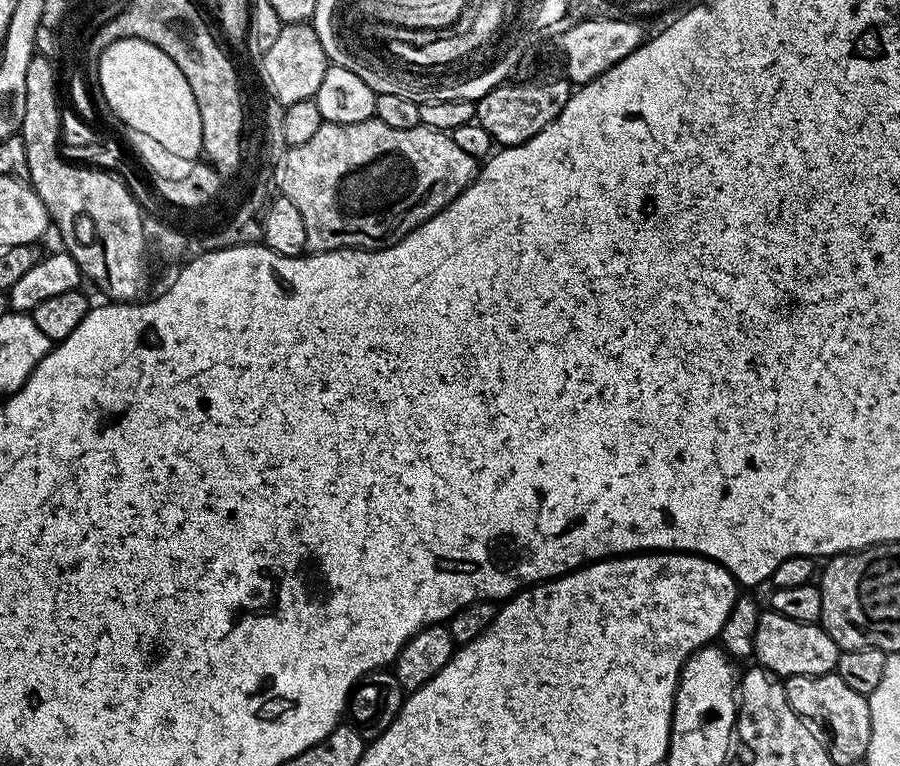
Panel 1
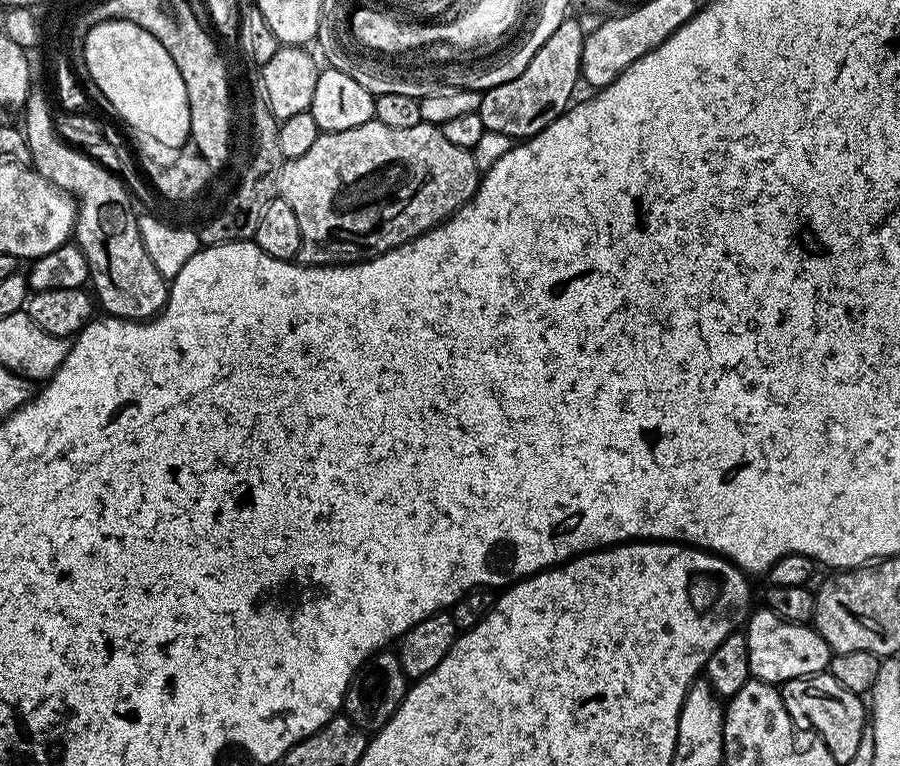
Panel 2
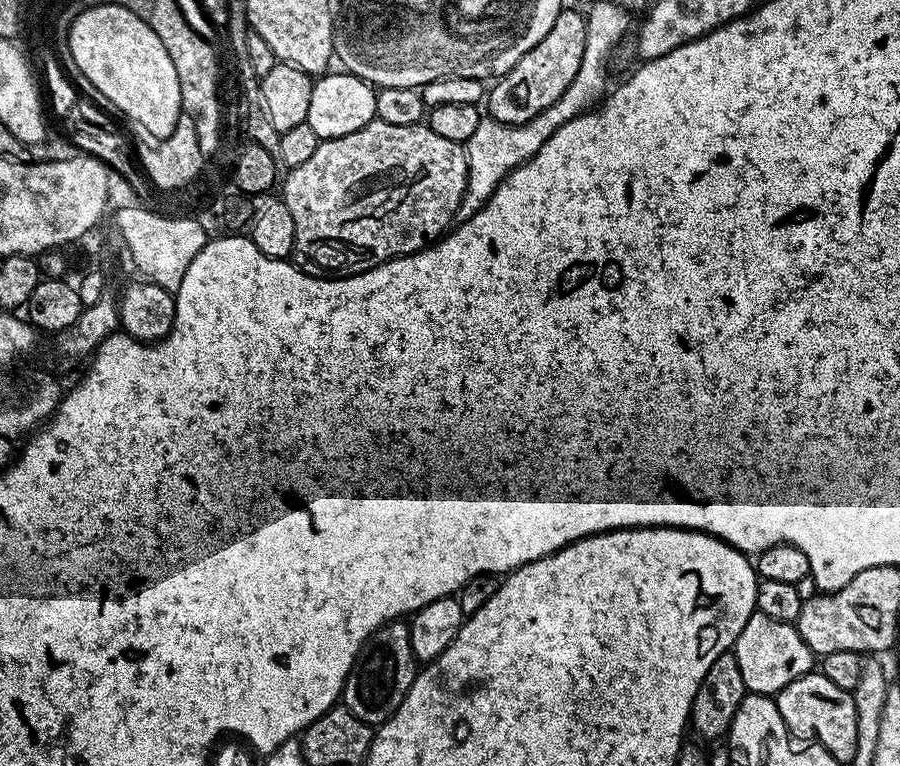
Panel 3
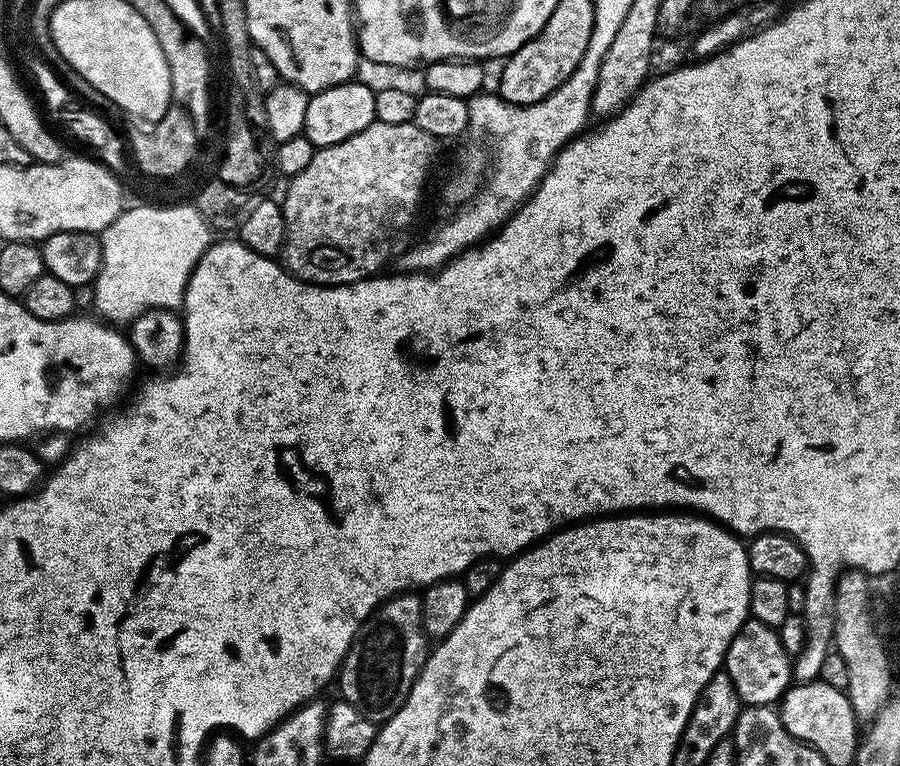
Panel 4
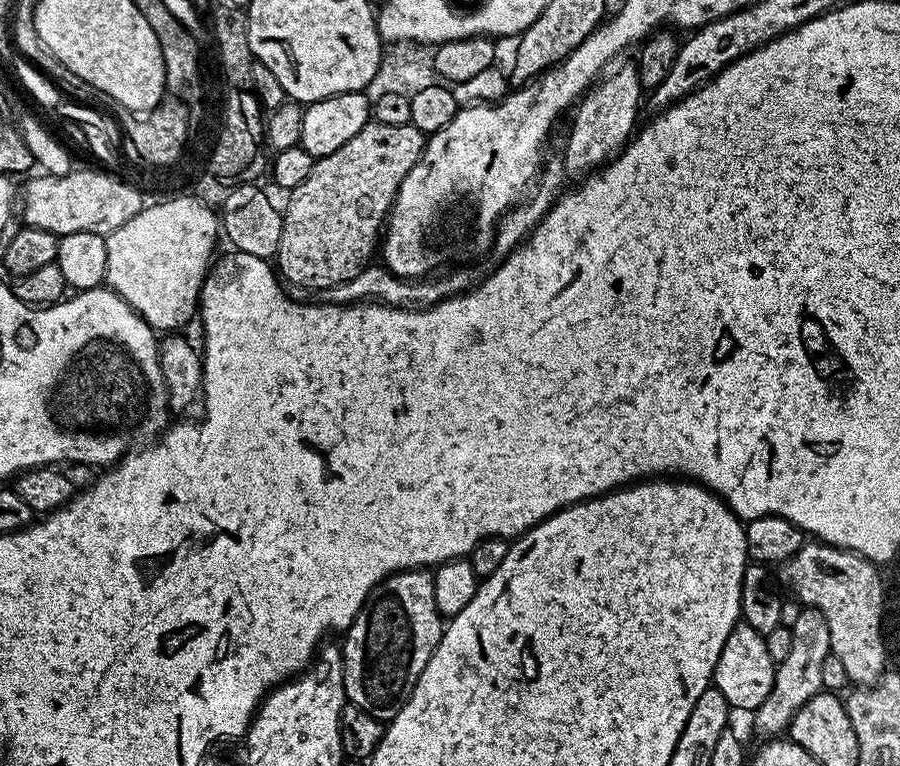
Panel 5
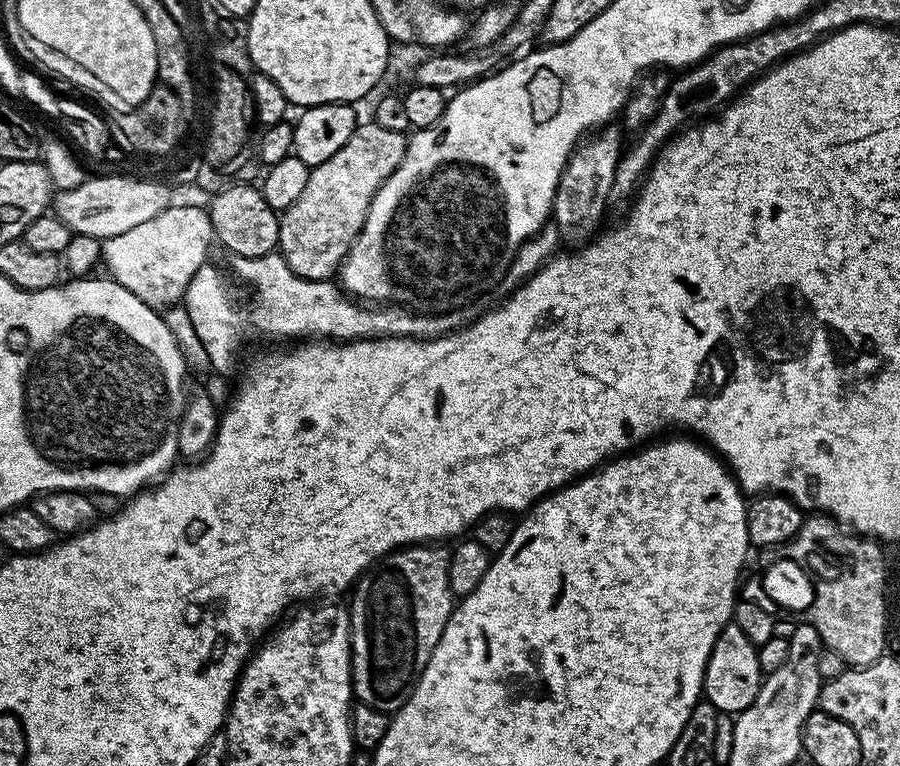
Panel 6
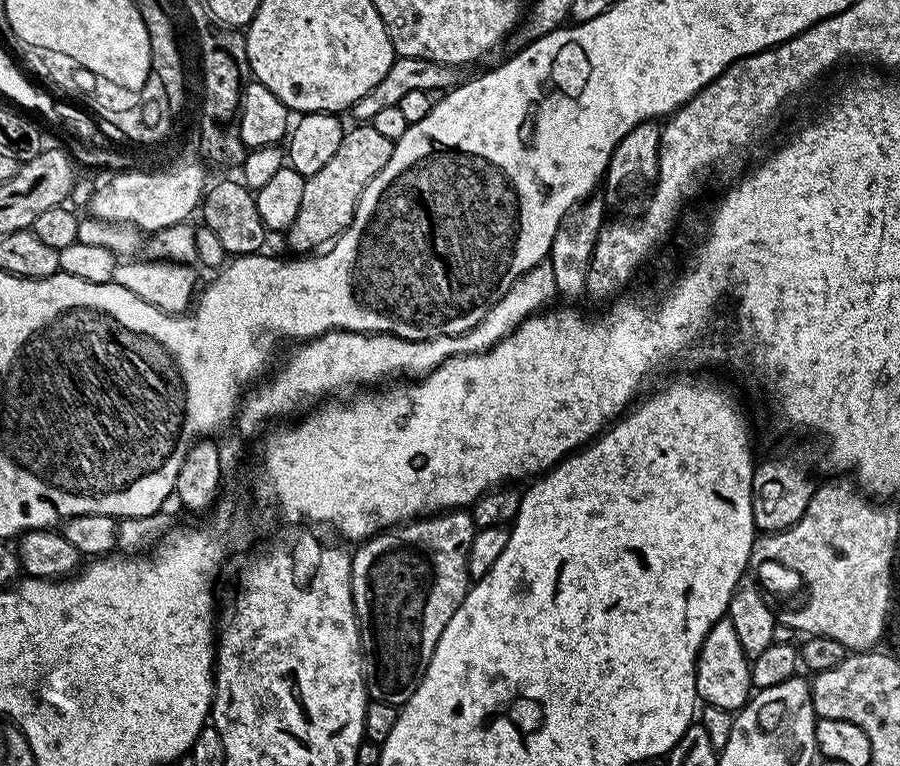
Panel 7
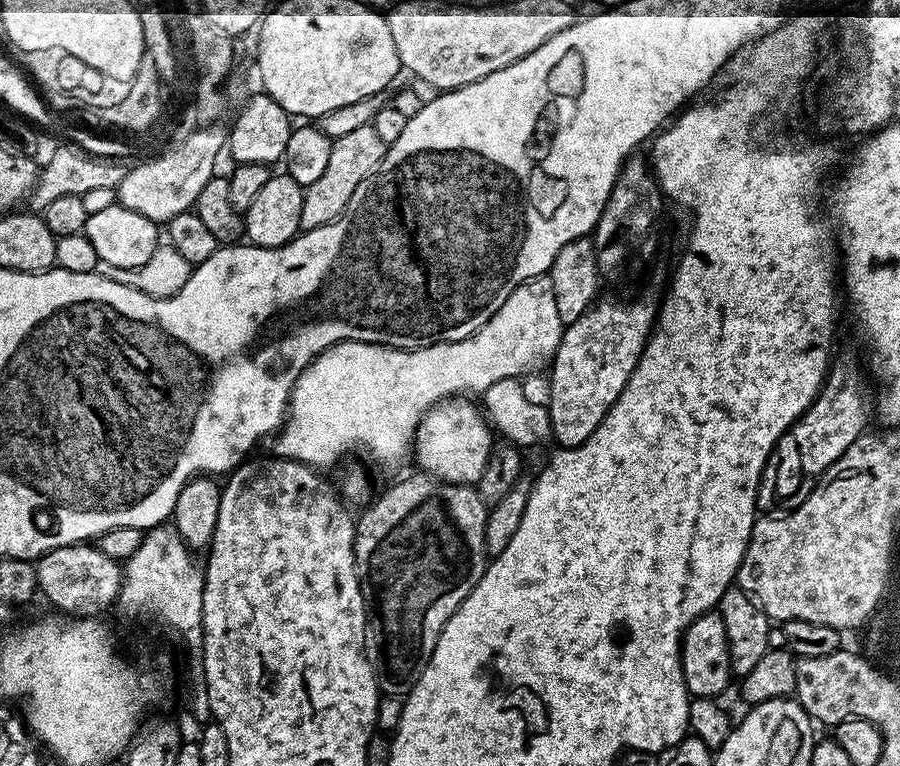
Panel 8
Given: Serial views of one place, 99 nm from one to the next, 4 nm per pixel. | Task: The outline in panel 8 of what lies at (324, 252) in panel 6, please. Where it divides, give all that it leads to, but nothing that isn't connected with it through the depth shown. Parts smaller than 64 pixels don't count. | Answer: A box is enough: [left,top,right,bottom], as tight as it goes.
[301,124,386,232]

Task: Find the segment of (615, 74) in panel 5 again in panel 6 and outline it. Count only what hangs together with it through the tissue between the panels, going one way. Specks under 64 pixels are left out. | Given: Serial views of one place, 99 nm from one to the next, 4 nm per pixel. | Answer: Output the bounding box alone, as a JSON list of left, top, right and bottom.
[552,127,622,248]

